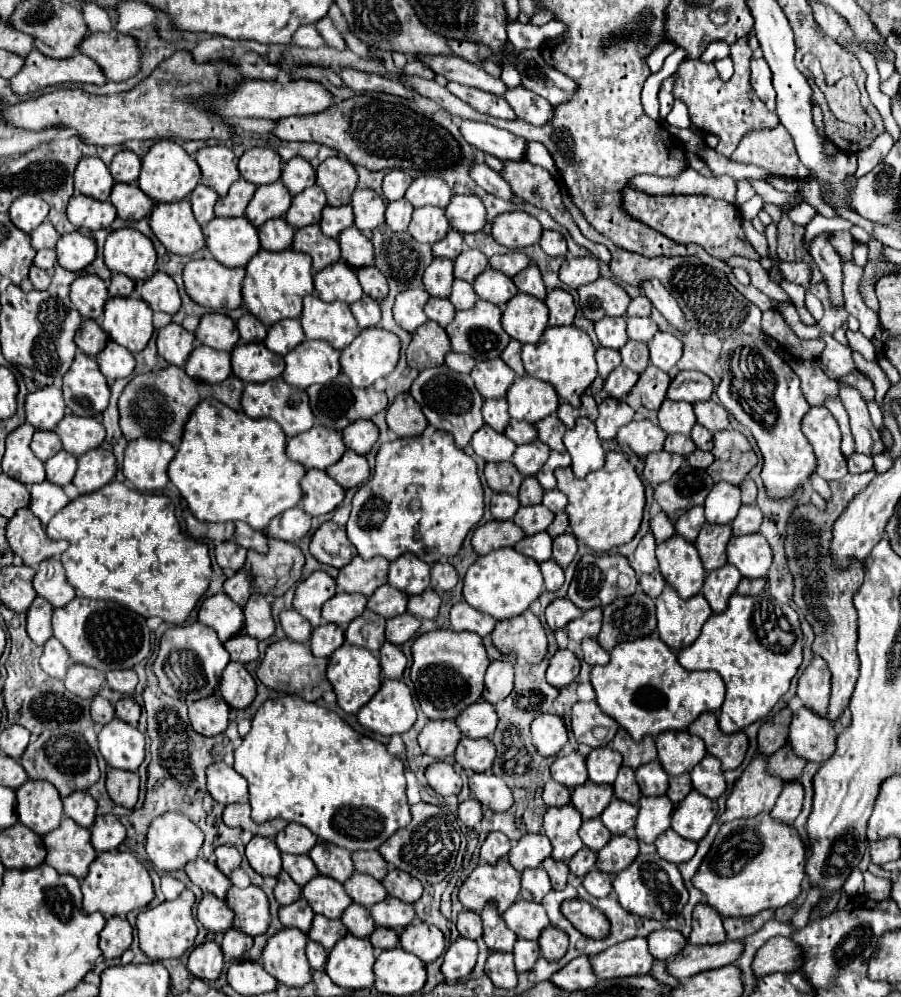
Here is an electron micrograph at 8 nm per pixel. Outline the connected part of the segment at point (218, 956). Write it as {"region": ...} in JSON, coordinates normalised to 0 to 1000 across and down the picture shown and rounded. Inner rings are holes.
{"region":[[[230,944],[214,952],[208,966],[212,978],[225,984],[239,984],[248,972],[248,954],[239,944]]]}

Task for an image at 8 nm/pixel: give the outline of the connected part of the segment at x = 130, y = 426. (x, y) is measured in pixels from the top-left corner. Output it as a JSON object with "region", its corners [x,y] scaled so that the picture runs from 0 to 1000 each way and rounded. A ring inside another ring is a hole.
{"region":[[[183,368],[176,372],[165,372],[159,376],[152,376],[143,382],[139,392],[132,398],[132,414],[134,414],[134,432],[139,440],[152,440],[152,438],[174,438],[185,444],[190,444],[194,450],[201,444],[203,428],[216,410],[216,406],[228,398],[241,398],[252,408],[265,412],[267,410],[267,394],[272,390],[272,384],[265,382],[265,378],[254,376],[243,386],[223,386],[219,380],[212,380],[203,368]]]}

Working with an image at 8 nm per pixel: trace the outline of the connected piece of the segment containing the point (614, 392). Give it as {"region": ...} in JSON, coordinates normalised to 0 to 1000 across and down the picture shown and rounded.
{"region":[[[687,366],[671,380],[671,392],[674,392],[674,396],[678,396],[683,400],[689,400],[689,398],[694,398],[703,390],[703,386],[707,384],[707,380],[709,380],[709,376],[705,372]]]}

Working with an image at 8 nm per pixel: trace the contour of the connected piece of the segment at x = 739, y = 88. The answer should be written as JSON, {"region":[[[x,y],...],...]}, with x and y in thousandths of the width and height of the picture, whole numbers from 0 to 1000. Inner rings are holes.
{"region":[[[825,37],[822,41],[811,45],[811,61],[816,65],[816,73],[807,83],[798,79],[796,69],[791,63],[780,61],[758,61],[751,69],[751,81],[747,95],[758,99],[765,107],[767,121],[780,131],[780,133],[794,133],[798,137],[796,153],[802,157],[811,157],[811,153],[818,149],[818,143],[822,137],[836,129],[856,129],[865,125],[862,113],[853,111],[842,97],[838,97],[838,91],[834,89],[832,65],[836,60],[836,51],[829,45],[831,37]]]}

